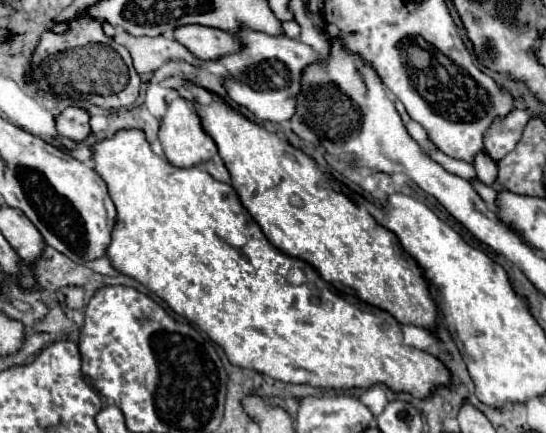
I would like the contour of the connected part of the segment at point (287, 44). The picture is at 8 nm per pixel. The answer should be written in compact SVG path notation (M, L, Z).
M244 31L244 35L234 35L244 43L242 51L228 55L228 59L216 59L230 73L224 77L224 87L228 95L252 111L258 119L288 123L296 113L296 95L302 91L302 73L308 65L320 61L320 55L312 51L306 43L290 39L286 35L260 35L260 31Z

